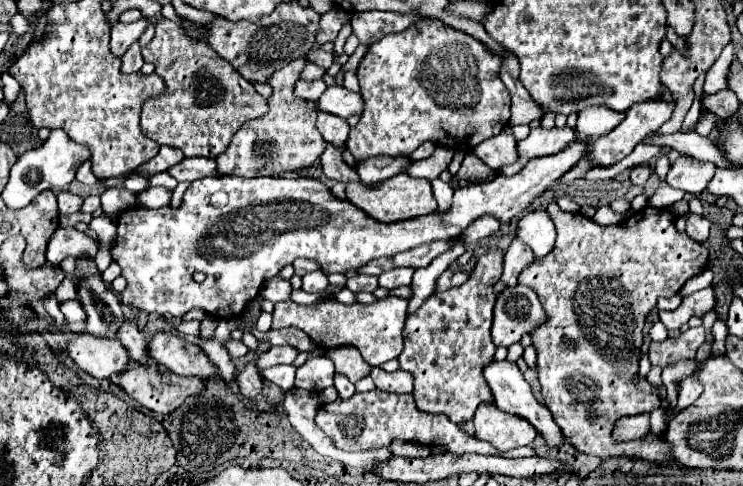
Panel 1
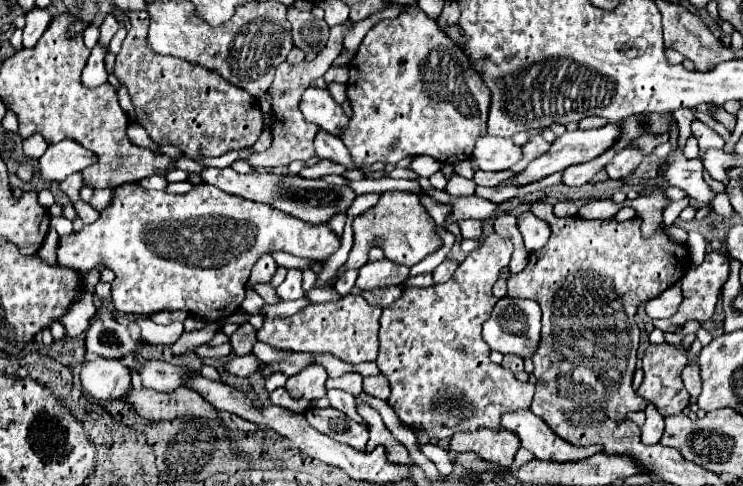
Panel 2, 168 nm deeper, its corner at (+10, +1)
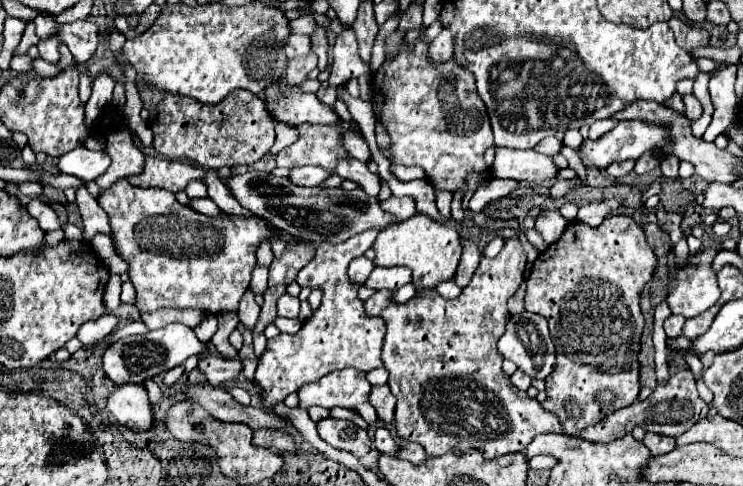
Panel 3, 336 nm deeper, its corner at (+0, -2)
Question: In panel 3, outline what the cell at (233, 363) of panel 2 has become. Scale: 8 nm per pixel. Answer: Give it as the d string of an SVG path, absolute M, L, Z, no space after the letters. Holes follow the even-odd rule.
M204 356L198 368L206 374L206 380L212 386L220 386L222 382L234 380L242 372L242 362L238 358L230 360L230 358L220 358L220 356Z

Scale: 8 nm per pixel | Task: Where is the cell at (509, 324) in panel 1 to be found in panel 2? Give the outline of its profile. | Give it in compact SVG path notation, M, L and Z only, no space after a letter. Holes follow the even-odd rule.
M498 299L490 319L484 323L482 339L490 345L492 351L502 355L518 355L520 359L530 359L540 345L540 307L530 299Z

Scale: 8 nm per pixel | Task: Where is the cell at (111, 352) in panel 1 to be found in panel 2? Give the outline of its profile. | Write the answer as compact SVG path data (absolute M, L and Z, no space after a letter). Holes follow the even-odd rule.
M96 359L82 363L82 387L94 399L116 401L124 399L130 391L130 369L122 361Z

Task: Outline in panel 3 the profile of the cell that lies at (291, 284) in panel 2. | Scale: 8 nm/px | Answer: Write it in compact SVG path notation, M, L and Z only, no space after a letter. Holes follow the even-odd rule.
M282 294L278 298L278 316L286 316L286 318L296 318L300 312L300 300L296 296L290 294Z

